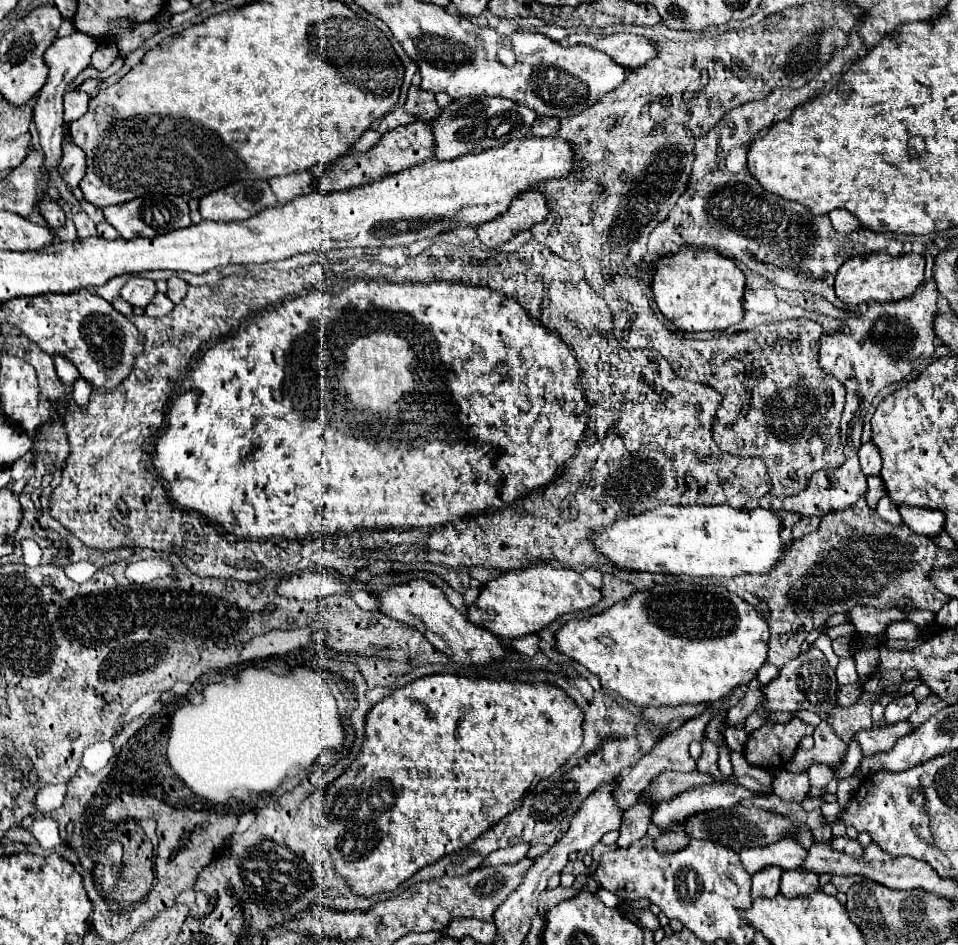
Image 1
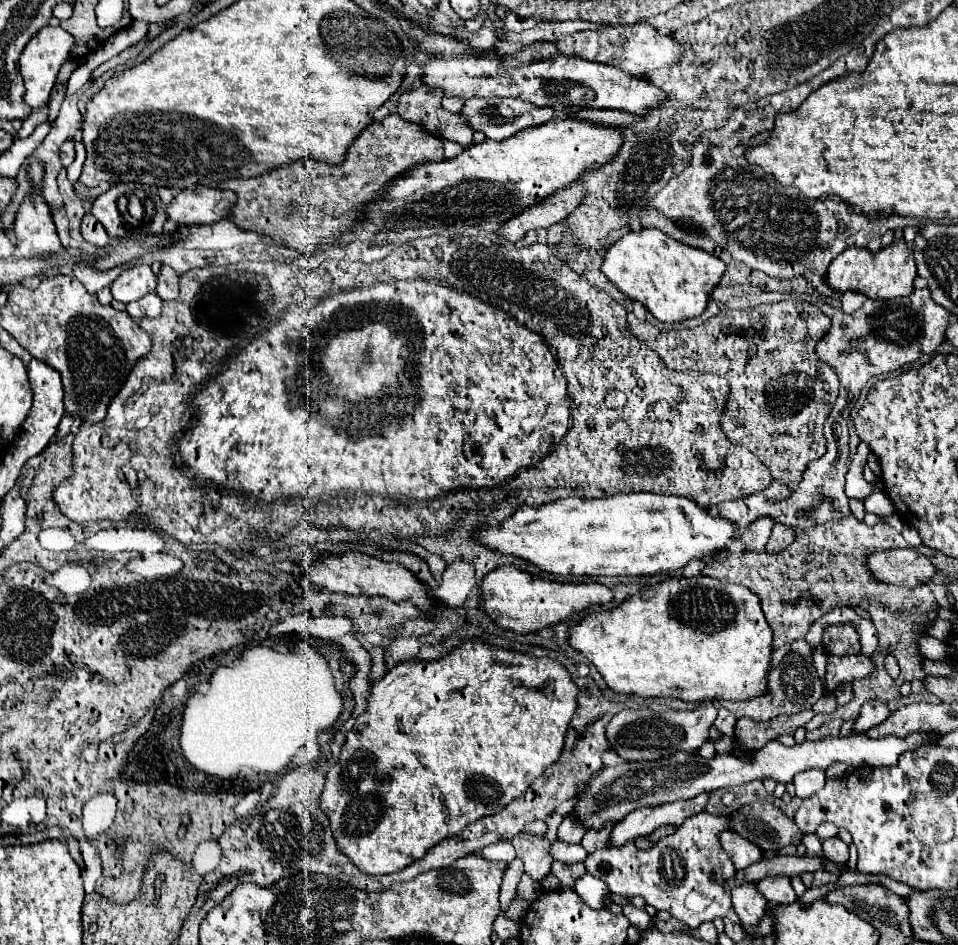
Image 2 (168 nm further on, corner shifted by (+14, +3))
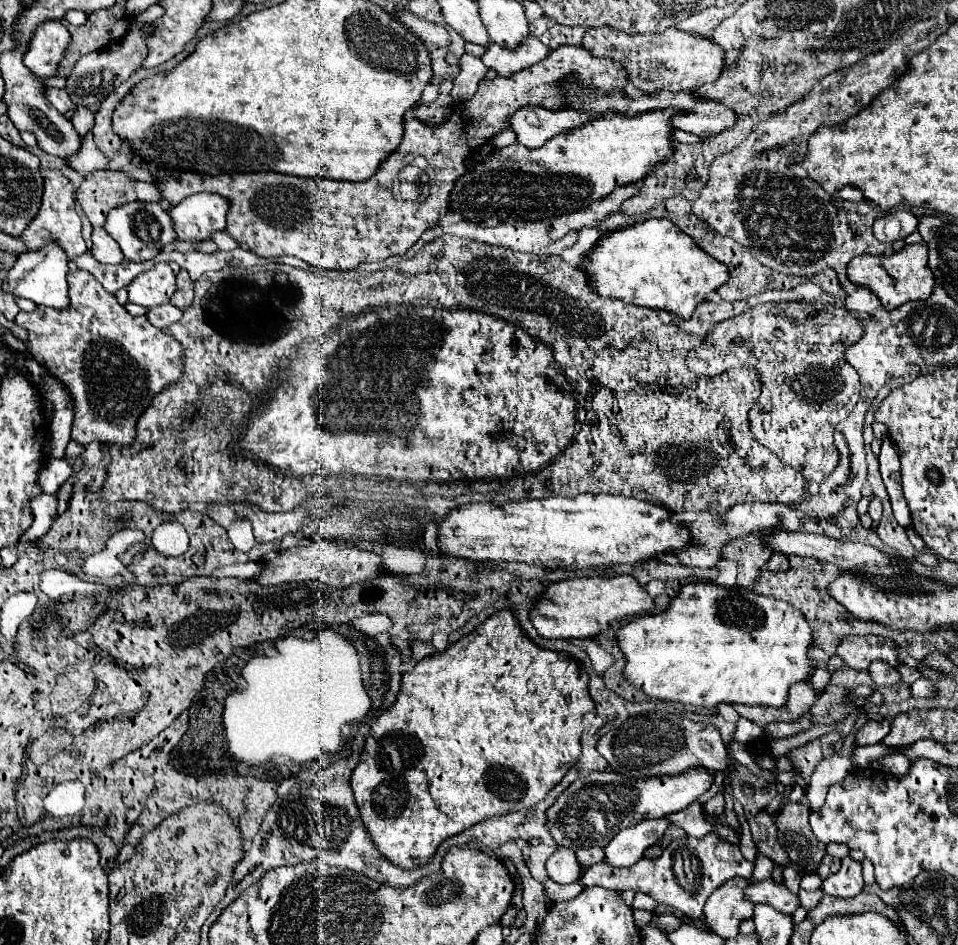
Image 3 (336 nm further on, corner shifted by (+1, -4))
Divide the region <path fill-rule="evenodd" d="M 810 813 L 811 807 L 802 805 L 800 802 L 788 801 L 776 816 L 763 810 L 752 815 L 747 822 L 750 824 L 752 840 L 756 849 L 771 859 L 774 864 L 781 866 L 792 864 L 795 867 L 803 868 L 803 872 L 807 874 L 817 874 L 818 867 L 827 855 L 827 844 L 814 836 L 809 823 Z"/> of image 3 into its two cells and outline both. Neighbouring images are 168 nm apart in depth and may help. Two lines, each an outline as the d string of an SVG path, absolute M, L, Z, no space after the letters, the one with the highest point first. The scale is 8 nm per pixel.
M788 801L775 816L777 839L785 849L791 864L803 868L807 874L817 874L817 869L827 855L827 844L812 832L809 823L811 807Z
M762 810L752 815L747 822L750 824L755 847L762 855L768 857L777 865L788 866L791 864L784 847L777 839L775 816Z

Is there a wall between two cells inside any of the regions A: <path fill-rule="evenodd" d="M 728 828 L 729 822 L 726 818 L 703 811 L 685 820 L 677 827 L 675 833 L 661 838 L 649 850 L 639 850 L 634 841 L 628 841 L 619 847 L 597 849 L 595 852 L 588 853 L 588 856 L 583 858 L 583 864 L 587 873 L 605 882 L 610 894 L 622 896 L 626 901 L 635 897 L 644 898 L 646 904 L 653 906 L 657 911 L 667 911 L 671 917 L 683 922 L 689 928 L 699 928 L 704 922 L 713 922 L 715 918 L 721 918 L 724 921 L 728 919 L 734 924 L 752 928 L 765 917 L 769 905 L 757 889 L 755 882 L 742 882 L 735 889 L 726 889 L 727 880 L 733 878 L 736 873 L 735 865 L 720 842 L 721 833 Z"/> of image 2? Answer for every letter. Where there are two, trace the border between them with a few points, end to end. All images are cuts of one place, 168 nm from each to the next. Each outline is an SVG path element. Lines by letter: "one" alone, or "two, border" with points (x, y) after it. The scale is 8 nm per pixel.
A: two, border (731, 890), (732, 908), (740, 924)

